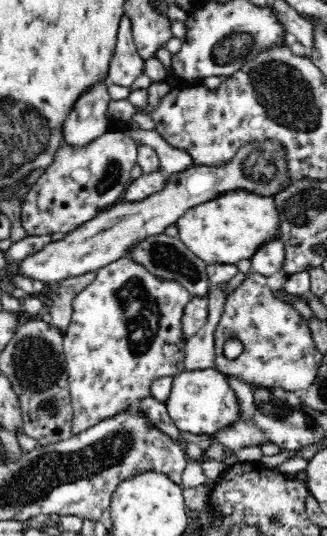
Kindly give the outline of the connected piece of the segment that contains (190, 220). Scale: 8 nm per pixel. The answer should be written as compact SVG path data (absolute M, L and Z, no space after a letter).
M237 189L189 208L176 226L180 240L207 265L237 265L243 259L251 260L261 246L278 237L280 217L275 209L274 196Z

